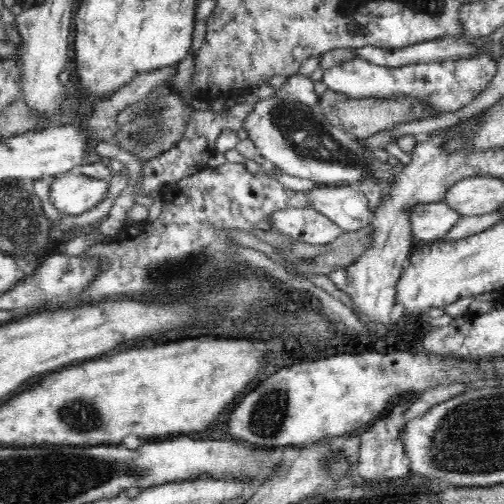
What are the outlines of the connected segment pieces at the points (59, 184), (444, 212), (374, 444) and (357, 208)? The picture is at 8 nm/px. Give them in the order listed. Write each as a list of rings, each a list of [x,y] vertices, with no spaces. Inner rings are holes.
[[[69,171],[58,175],[50,188],[50,198],[59,212],[78,216],[92,210],[106,198],[109,179],[96,180],[84,174]]]
[[[444,202],[418,204],[410,208],[410,225],[415,241],[433,242],[446,236],[460,220],[460,213]]]
[[[407,398],[398,400],[395,403],[396,406],[392,408],[389,414],[386,414],[385,417],[374,422],[372,428],[360,436],[360,458],[358,460],[358,466],[355,468],[355,475],[359,481],[365,483],[384,482],[396,478],[407,480],[412,475],[410,465],[408,466],[408,458],[406,458],[404,445],[402,439],[400,439],[402,430],[404,430],[406,424],[408,424],[406,418],[407,406],[405,406],[405,404],[408,404],[411,400],[412,399]]]
[[[354,186],[344,187],[314,187],[306,190],[309,194],[310,206],[318,212],[325,214],[332,222],[335,222],[345,232],[356,232],[360,228],[366,228],[371,224],[372,214],[366,196]]]

